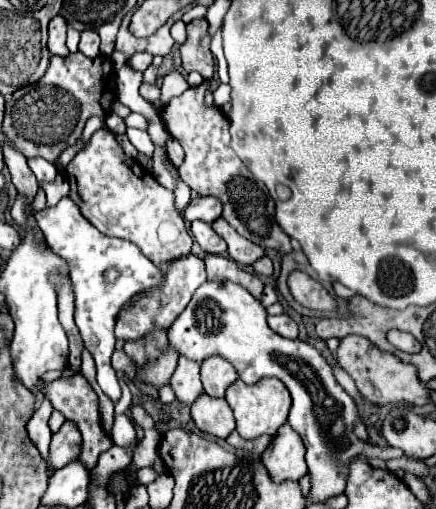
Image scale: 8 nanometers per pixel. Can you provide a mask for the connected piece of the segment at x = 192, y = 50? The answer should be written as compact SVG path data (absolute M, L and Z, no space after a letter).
M194 19L188 23L188 39L180 47L182 53L182 67L190 71L198 71L204 79L212 79L214 73L214 57L210 53L210 35L208 35L208 21Z

